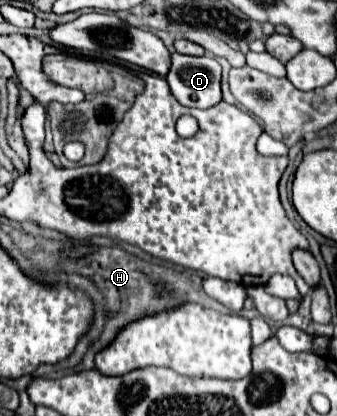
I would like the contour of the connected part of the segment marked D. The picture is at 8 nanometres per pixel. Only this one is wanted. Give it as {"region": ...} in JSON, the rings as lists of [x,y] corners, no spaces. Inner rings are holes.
{"region":[[[174,52],[166,80],[182,106],[210,108],[222,100],[220,64],[214,58],[196,58]]]}

